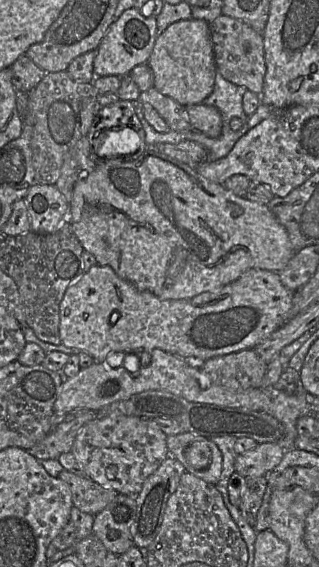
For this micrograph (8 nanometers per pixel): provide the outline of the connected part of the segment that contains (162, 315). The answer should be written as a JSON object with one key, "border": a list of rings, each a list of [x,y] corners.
{"border":[[[96,264],[84,273],[79,279],[66,289],[59,307],[59,336],[61,344],[69,348],[75,348],[92,356],[95,362],[103,362],[110,353],[124,352],[137,353],[140,350],[160,349],[174,356],[188,360],[191,366],[200,368],[207,359],[223,356],[245,349],[253,349],[256,345],[266,340],[273,332],[278,330],[288,320],[288,313],[292,308],[294,293],[283,286],[277,272],[250,269],[244,272],[239,279],[211,292],[202,293],[192,299],[164,300],[149,291],[139,290],[131,282],[120,278],[109,266]]]}

